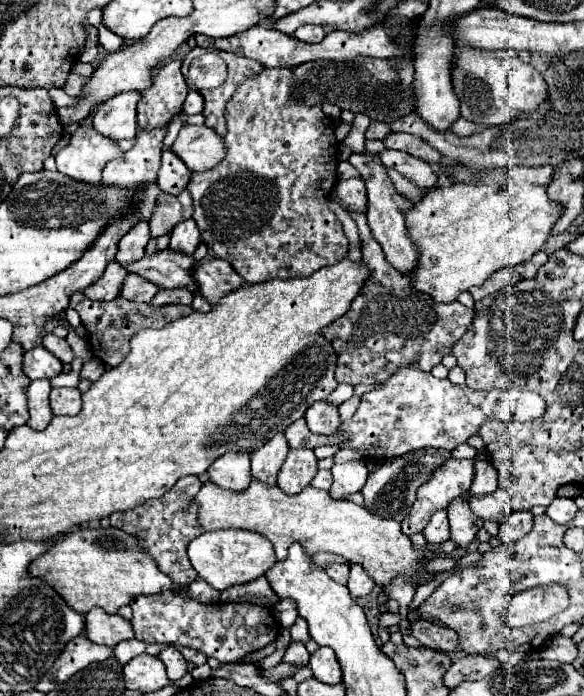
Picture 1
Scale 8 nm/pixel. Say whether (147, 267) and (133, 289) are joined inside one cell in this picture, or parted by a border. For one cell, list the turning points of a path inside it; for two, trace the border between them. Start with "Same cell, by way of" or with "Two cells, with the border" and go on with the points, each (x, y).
Two cells, with the border (129, 273), (138, 274), (138, 276), (149, 280), (161, 289)

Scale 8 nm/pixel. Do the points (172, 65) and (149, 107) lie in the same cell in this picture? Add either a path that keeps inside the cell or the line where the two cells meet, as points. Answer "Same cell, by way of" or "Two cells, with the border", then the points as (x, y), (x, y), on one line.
Same cell, by way of (158, 87)

